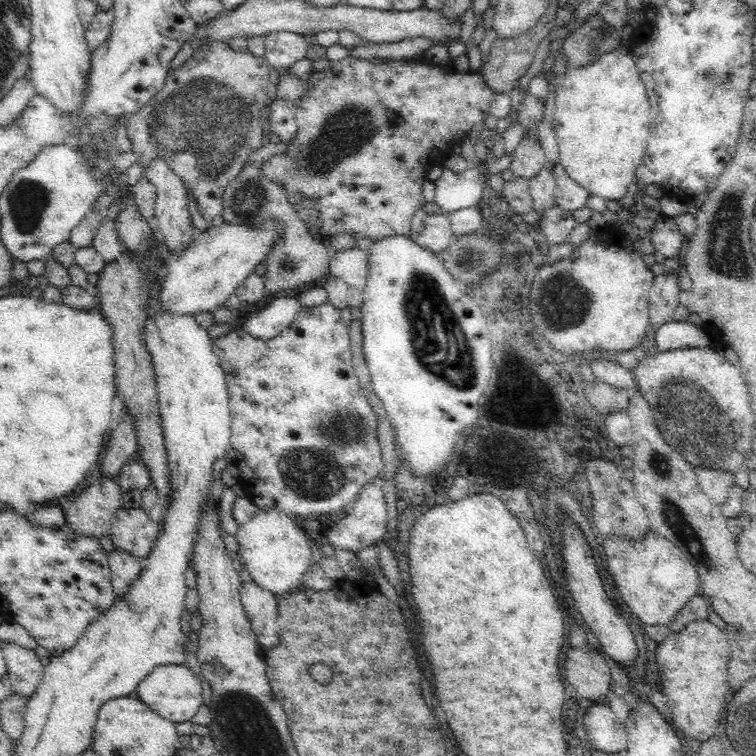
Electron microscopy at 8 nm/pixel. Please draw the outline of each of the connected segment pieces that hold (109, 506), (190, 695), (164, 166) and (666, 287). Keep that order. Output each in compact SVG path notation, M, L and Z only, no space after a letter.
M102 476L100 482L92 482L78 496L60 498L64 502L65 528L94 539L108 534L113 516L124 508L120 501L122 494L116 478Z
M181 664L153 668L136 686L133 695L144 701L153 712L172 723L190 721L203 705L202 687L198 677L186 665Z
M153 157L145 170L145 179L155 186L157 199L155 200L155 216L159 224L159 240L167 246L170 254L177 255L192 244L195 236L192 236L194 225L190 213L186 208L187 188L182 179L174 174L170 165L162 157Z
M677 270L653 277L649 292L649 330L657 330L667 321L674 321L674 312L680 303L681 294Z

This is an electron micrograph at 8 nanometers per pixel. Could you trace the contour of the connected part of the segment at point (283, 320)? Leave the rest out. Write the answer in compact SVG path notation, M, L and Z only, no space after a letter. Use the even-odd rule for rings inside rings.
M289 293L277 295L265 308L248 315L241 326L253 337L271 339L296 318L301 306L300 299Z

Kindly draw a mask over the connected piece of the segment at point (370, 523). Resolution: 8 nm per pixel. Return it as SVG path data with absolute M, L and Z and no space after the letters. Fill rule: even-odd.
M364 484L349 512L349 516L325 531L335 548L355 553L387 538L387 504L376 484Z

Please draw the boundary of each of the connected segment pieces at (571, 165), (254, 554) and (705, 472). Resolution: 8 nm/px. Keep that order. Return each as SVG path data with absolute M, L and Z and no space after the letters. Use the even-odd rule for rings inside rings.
M623 44L596 62L570 67L556 91L552 118L559 163L589 193L606 200L625 197L650 138L650 102L634 55Z
M277 508L259 509L253 518L238 526L235 538L244 568L258 586L278 597L301 588L302 576L310 566L311 551L304 530L298 528L290 514Z
M694 467L701 489L714 505L722 507L728 501L730 488L734 485L733 474L720 469Z

